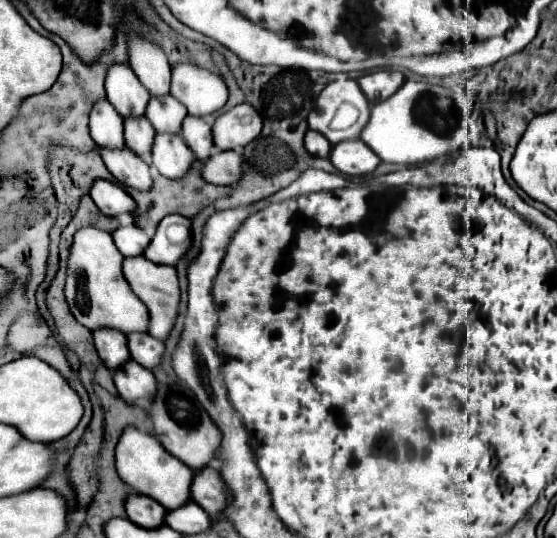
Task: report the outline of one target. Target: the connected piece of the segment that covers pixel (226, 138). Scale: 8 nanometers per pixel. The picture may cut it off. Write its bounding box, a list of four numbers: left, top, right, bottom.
[213,104,263,150]

